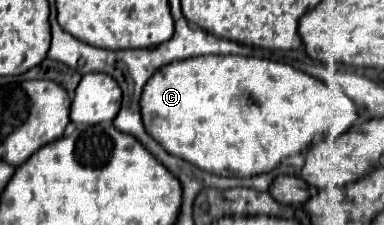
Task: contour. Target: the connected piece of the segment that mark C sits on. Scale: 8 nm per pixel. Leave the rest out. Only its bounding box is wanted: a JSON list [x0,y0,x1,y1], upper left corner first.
[139,56,357,176]

